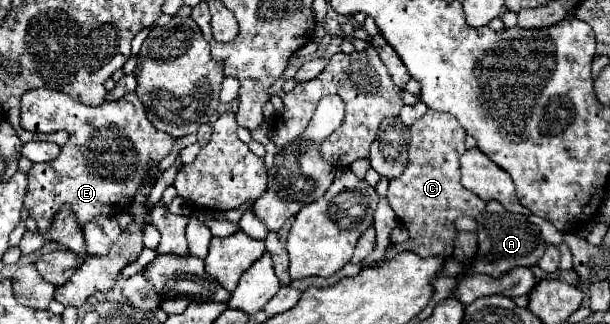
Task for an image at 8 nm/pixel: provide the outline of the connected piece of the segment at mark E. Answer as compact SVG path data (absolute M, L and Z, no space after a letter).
M29 90L21 98L21 118L25 118L29 104L59 106L59 114L65 114L63 128L69 132L67 144L61 146L61 152L53 162L33 164L27 172L29 190L25 196L25 208L37 222L41 234L51 230L61 208L73 210L81 230L87 222L99 216L109 218L125 212L131 206L135 192L143 186L149 172L147 166L151 162L159 164L177 144L177 138L159 132L149 122L145 106L137 94L125 94L121 100L103 102L101 106L85 106L67 94L55 94L53 100L45 102L45 90Z

